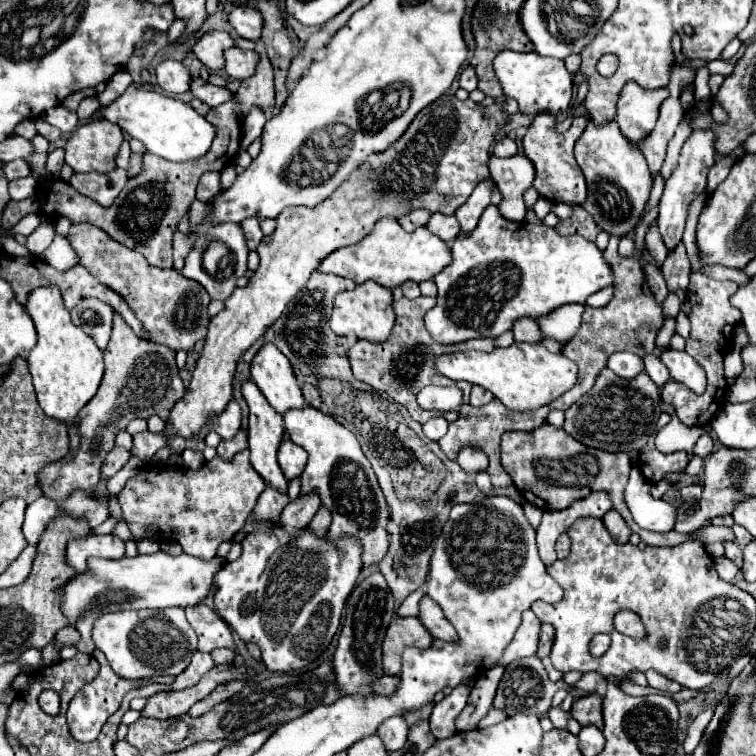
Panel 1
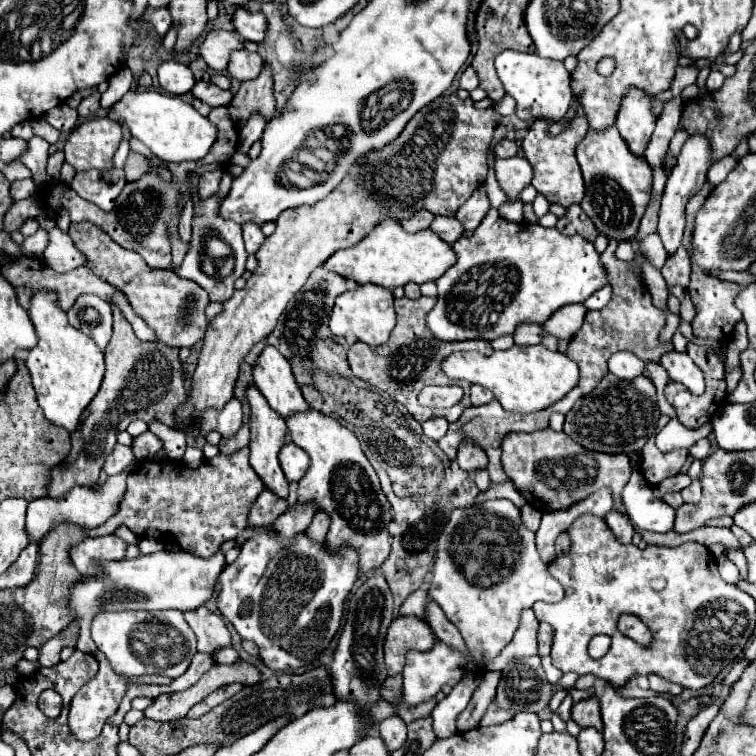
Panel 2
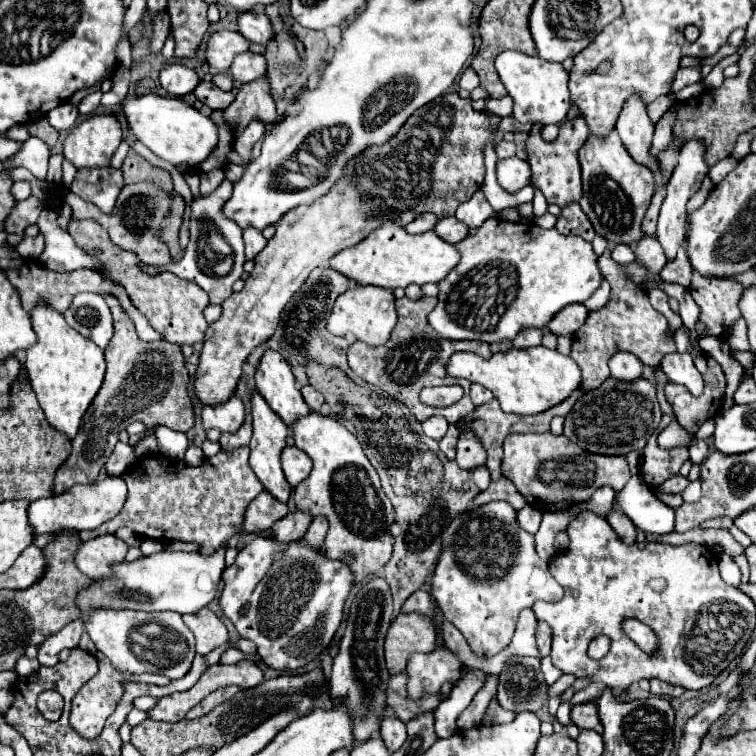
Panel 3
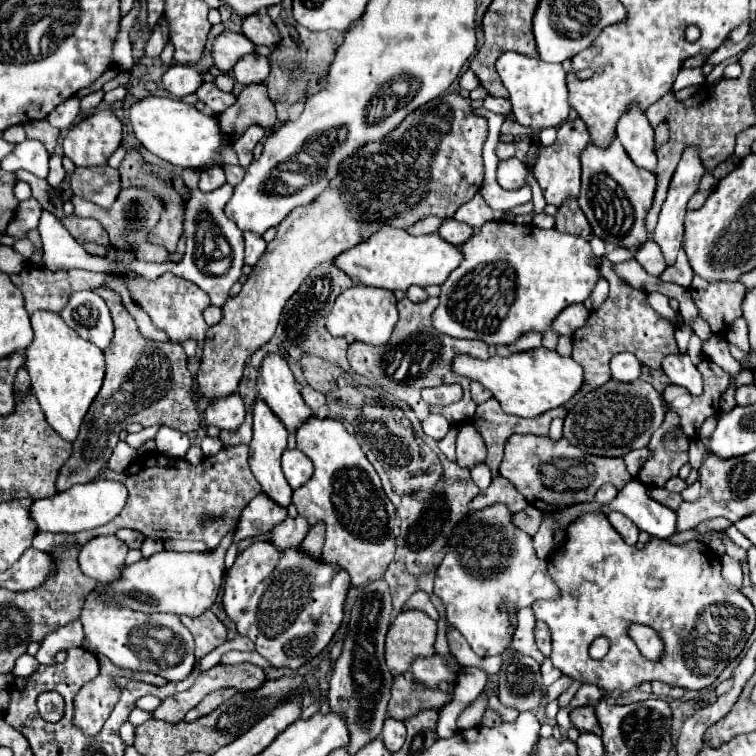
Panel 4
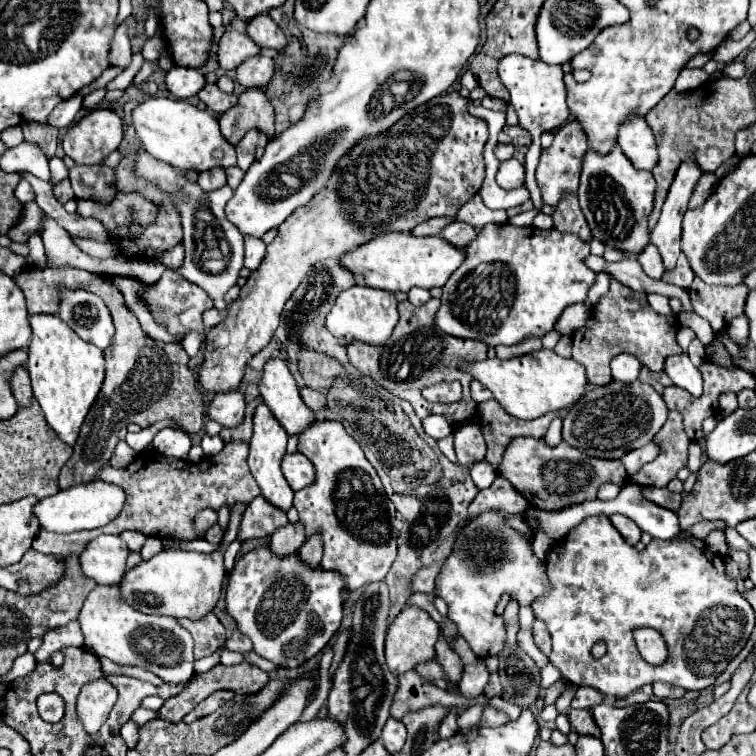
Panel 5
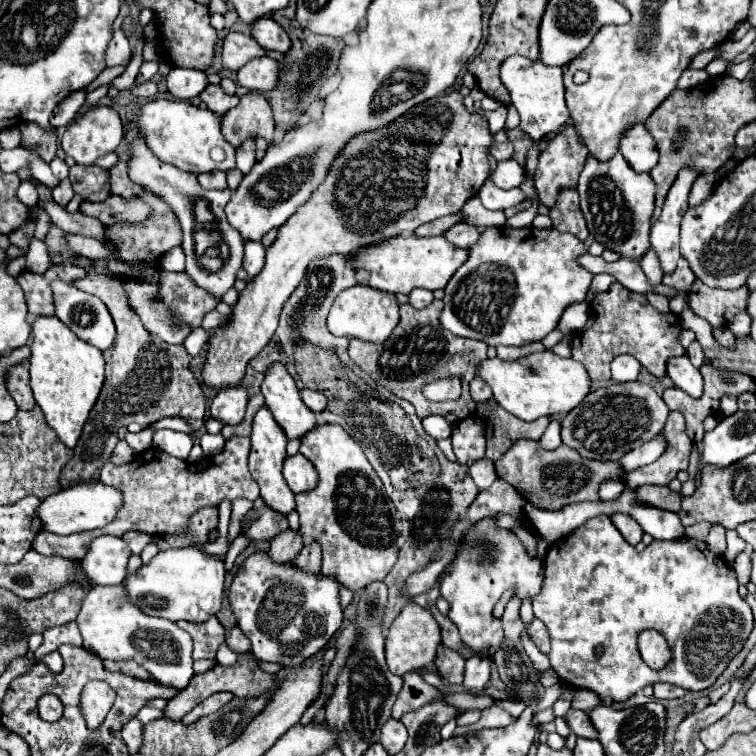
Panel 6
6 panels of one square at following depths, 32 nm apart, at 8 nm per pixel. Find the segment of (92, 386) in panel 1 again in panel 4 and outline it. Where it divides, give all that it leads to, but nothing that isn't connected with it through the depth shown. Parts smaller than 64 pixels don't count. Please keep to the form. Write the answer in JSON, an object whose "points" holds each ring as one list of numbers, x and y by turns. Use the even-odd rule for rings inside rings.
{"points":[[36,310,30,320,34,330,34,342,26,350,24,366,32,380,32,392,38,398,48,424,64,440,72,442,78,434,84,414,88,412,92,400,102,386,104,354,96,344,80,338,76,330,68,328,68,324,56,312]]}

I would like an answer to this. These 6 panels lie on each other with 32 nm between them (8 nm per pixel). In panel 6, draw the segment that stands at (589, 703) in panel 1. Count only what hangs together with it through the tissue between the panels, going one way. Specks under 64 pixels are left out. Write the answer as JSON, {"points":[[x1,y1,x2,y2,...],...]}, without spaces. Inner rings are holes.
{"points":[[570,710,566,714,566,722,576,736,582,736,582,738,596,738,598,736,598,730,594,728,590,716,584,710]]}

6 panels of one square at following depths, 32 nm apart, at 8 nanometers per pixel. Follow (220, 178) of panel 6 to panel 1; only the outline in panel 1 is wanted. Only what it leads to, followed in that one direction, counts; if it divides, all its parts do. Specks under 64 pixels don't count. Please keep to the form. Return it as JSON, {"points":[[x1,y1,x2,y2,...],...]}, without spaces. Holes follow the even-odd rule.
{"points":[[204,172,200,176,198,182,198,190,196,190,196,198,200,200,210,200,212,196,216,196,216,192,220,192,220,172]]}

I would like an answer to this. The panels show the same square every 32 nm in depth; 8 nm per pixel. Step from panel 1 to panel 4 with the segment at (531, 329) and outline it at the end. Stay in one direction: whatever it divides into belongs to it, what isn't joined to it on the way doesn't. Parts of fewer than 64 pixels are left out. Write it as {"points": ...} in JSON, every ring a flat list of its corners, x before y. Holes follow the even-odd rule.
{"points":[[526,332,514,344,504,346,502,350,498,350,498,354,512,354,512,352,518,352,518,350,532,350,532,348,538,348,540,342,542,342,540,332]]}

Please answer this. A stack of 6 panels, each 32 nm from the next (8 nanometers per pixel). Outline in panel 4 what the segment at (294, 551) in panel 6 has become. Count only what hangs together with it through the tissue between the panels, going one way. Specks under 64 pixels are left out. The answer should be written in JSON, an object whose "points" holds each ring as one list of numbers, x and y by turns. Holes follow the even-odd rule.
{"points":[[296,516,296,518,286,518,284,522,276,524,274,530,272,530,272,542,278,546,278,548,290,548,290,546,296,546,304,540,308,532,308,520,304,516]]}

